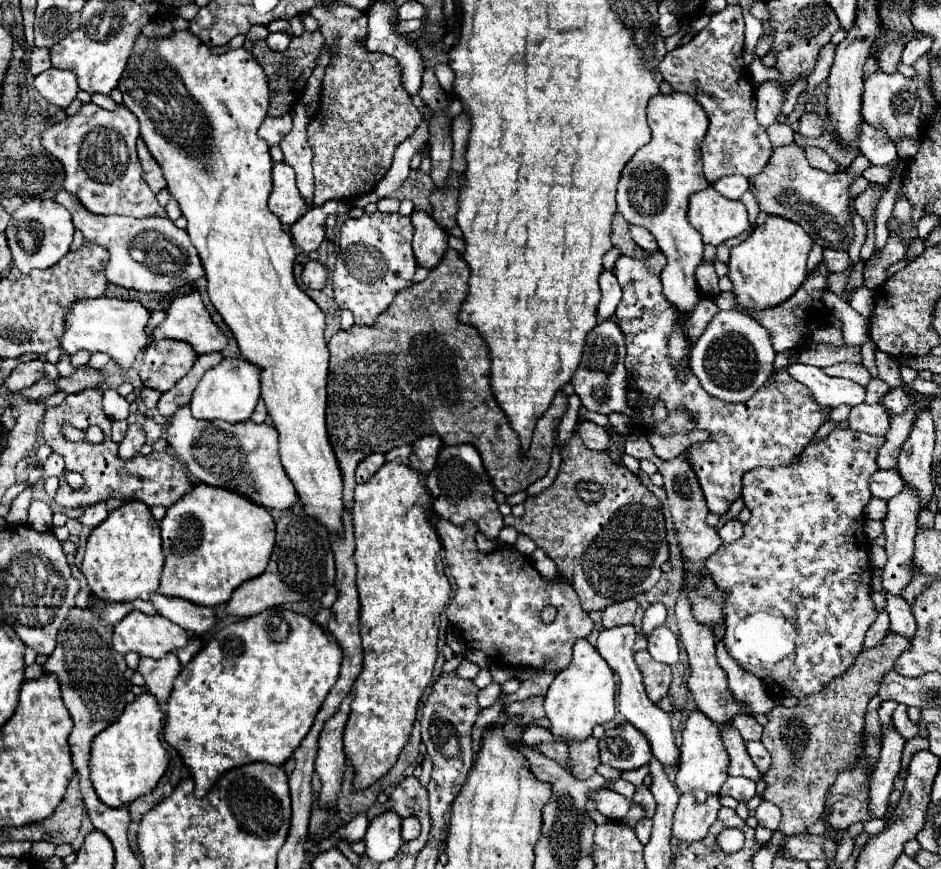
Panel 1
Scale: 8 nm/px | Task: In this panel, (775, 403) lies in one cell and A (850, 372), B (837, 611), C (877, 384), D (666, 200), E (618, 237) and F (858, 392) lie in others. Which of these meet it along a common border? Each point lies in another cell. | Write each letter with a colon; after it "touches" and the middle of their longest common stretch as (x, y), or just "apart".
A: apart
B: touches (759, 467)
C: apart
D: touches (664, 293)
E: touches (635, 257)
F: touches (808, 389)

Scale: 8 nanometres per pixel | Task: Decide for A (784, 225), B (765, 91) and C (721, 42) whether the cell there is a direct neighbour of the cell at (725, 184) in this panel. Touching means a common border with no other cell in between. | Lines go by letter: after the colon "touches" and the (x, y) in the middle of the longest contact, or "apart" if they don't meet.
A: apart
B: apart
C: touches (731, 174)

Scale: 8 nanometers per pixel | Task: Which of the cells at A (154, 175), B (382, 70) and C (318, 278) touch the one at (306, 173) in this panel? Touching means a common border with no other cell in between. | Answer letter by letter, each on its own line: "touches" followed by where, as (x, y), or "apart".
A: apart
B: touches (312, 161)
C: apart

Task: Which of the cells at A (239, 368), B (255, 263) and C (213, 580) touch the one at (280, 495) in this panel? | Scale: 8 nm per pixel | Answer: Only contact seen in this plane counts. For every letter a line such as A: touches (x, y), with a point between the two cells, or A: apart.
A: touches (215, 419)
B: touches (281, 463)
C: touches (234, 491)

